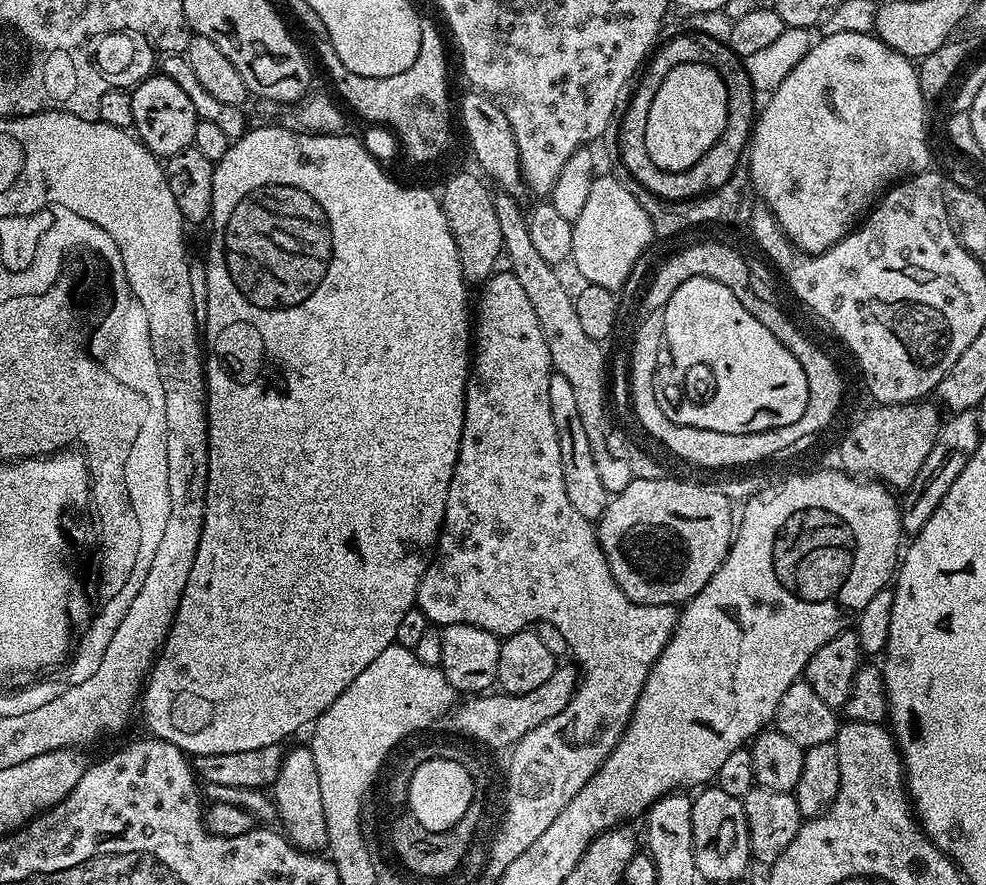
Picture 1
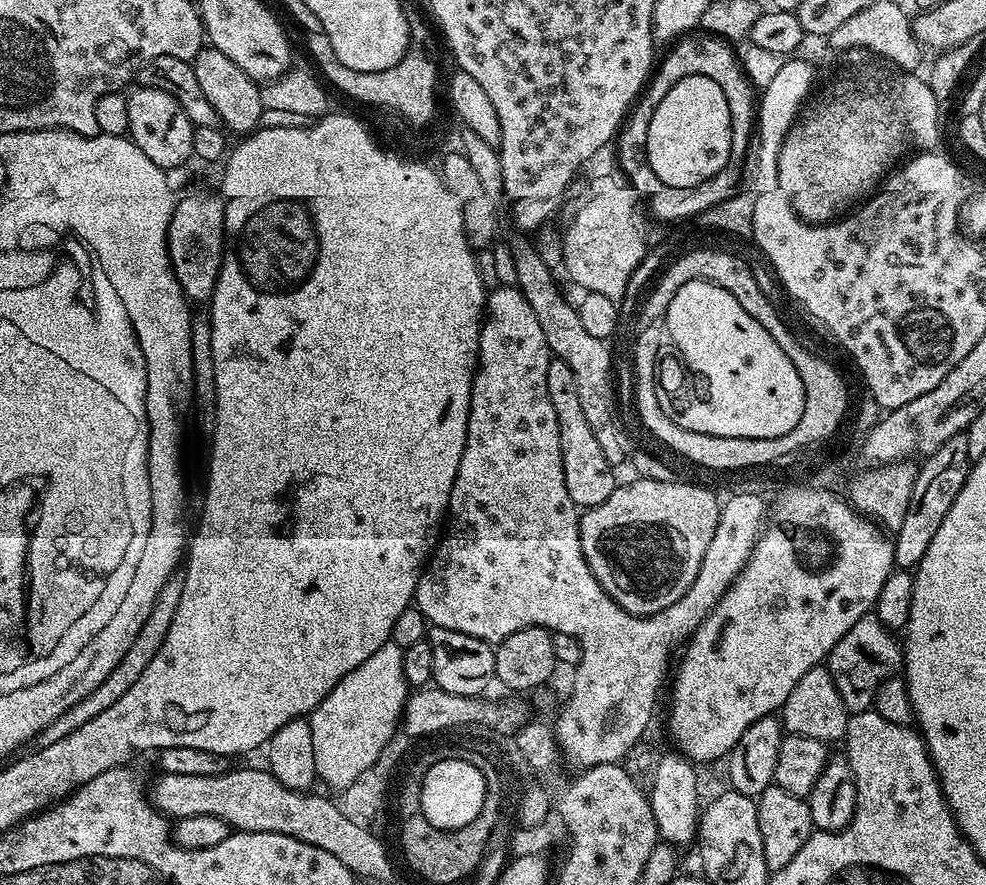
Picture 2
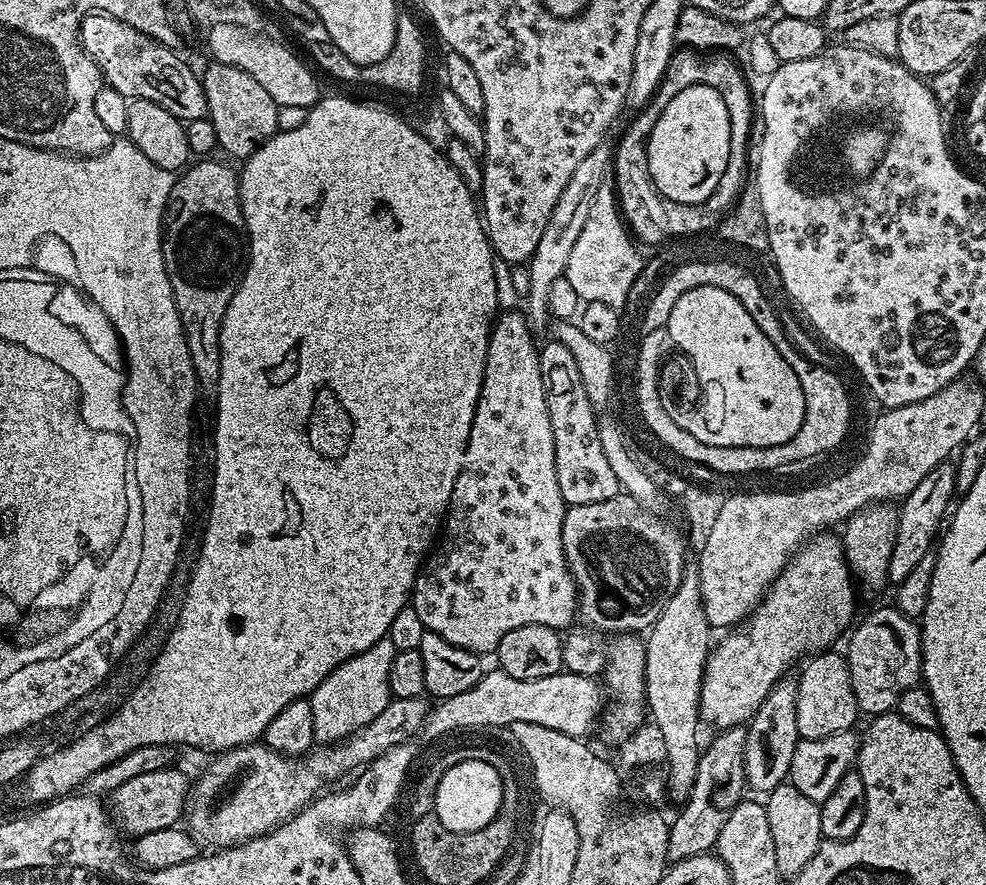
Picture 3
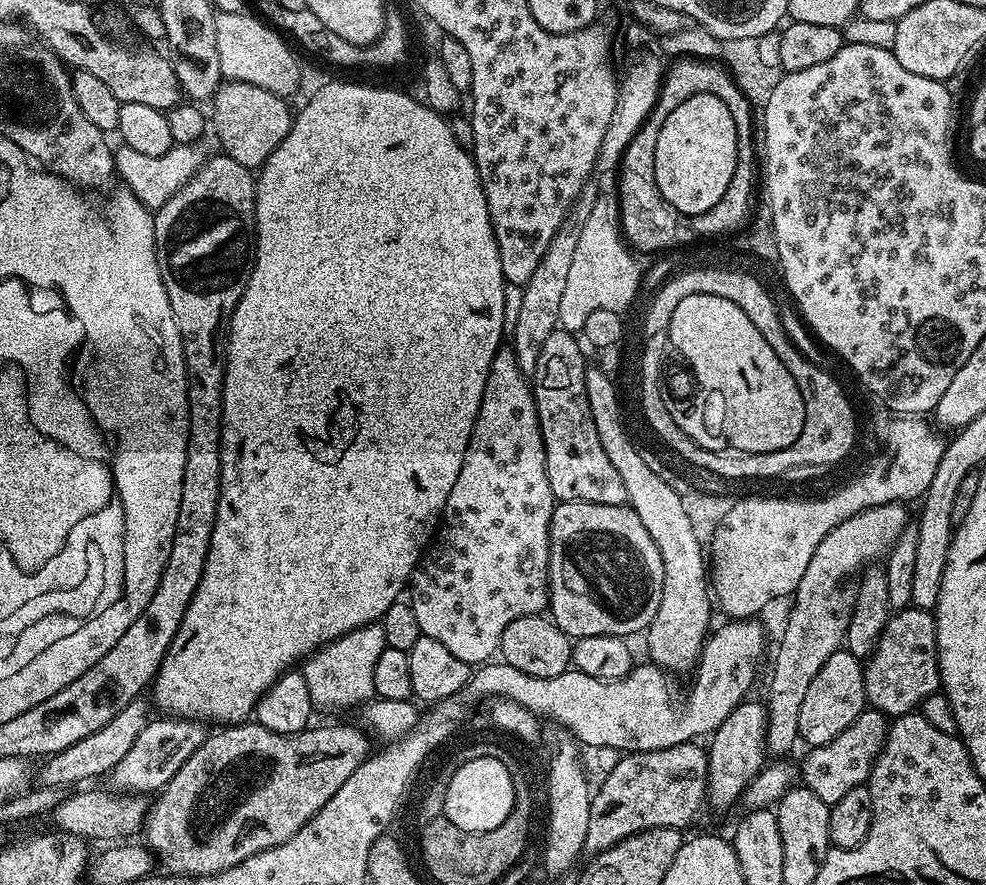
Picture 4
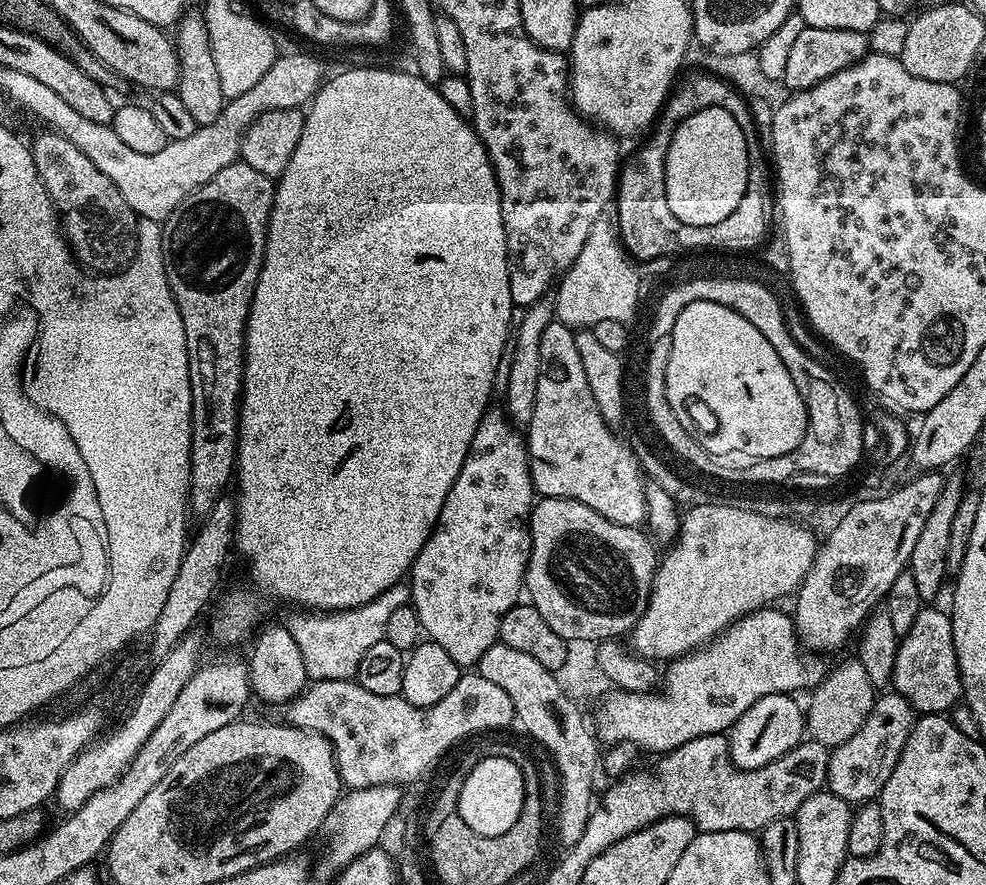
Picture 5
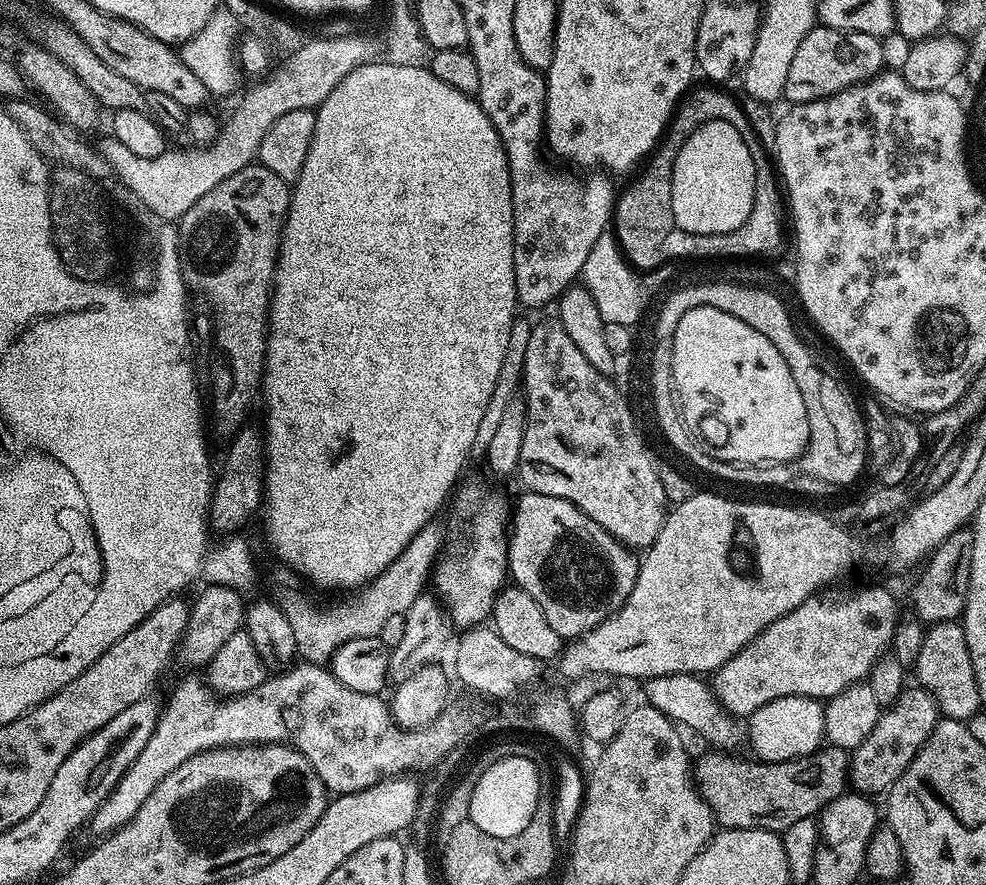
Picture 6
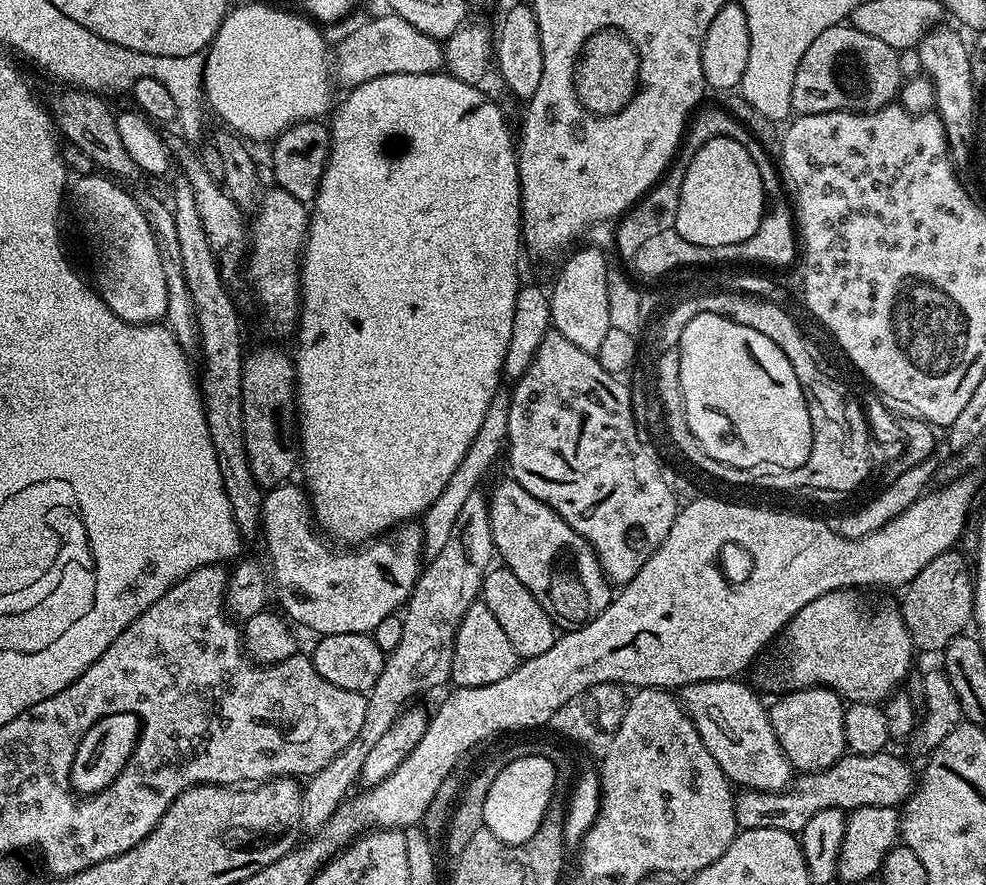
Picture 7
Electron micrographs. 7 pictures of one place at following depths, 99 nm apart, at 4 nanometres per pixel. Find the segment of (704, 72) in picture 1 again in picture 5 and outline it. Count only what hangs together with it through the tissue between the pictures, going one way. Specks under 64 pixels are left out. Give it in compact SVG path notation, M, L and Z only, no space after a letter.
M710 106L706 110L698 110L698 114L690 114L690 118L681 122L666 150L664 177L666 202L670 202L670 213L677 225L697 230L730 218L730 214L738 210L742 194L746 194L748 181L746 134L742 134L742 126L738 126L734 114L730 114L730 110Z

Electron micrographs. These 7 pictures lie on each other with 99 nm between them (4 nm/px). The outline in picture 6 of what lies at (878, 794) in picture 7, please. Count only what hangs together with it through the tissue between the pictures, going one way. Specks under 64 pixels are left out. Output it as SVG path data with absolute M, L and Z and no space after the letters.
M822 746L817 752L777 764L750 764L746 760L739 760L736 754L729 754L724 750L708 750L700 761L695 761L694 783L700 797L711 806L712 815L721 829L761 828L767 832L782 834L787 828L794 826L794 822L802 822L802 818L807 816L815 817L827 804L834 802L834 798L844 795L849 787L849 759L849 753L845 749L831 746Z

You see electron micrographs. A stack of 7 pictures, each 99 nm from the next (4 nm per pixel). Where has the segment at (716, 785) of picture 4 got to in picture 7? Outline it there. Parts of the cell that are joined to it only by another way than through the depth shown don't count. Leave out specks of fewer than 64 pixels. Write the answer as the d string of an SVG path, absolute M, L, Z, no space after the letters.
M798 688L795 692L784 692L776 705L768 708L768 717L774 726L774 734L797 773L817 772L834 766L841 760L848 747L846 730L844 729L845 701L832 688Z

